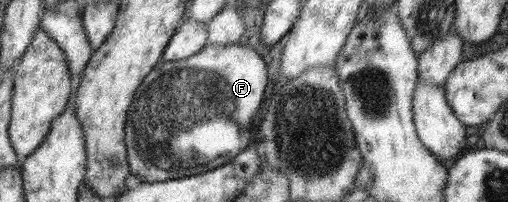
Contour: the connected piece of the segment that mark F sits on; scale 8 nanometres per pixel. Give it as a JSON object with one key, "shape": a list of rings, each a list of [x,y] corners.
{"shape":[[[189,19],[180,24],[166,46],[162,60],[148,73],[135,92],[126,121],[125,144],[131,176],[154,183],[167,179],[184,178],[210,171],[232,161],[240,149],[246,149],[252,135],[252,119],[262,105],[268,71],[265,60],[239,43],[215,44],[208,39],[207,24]]]}

